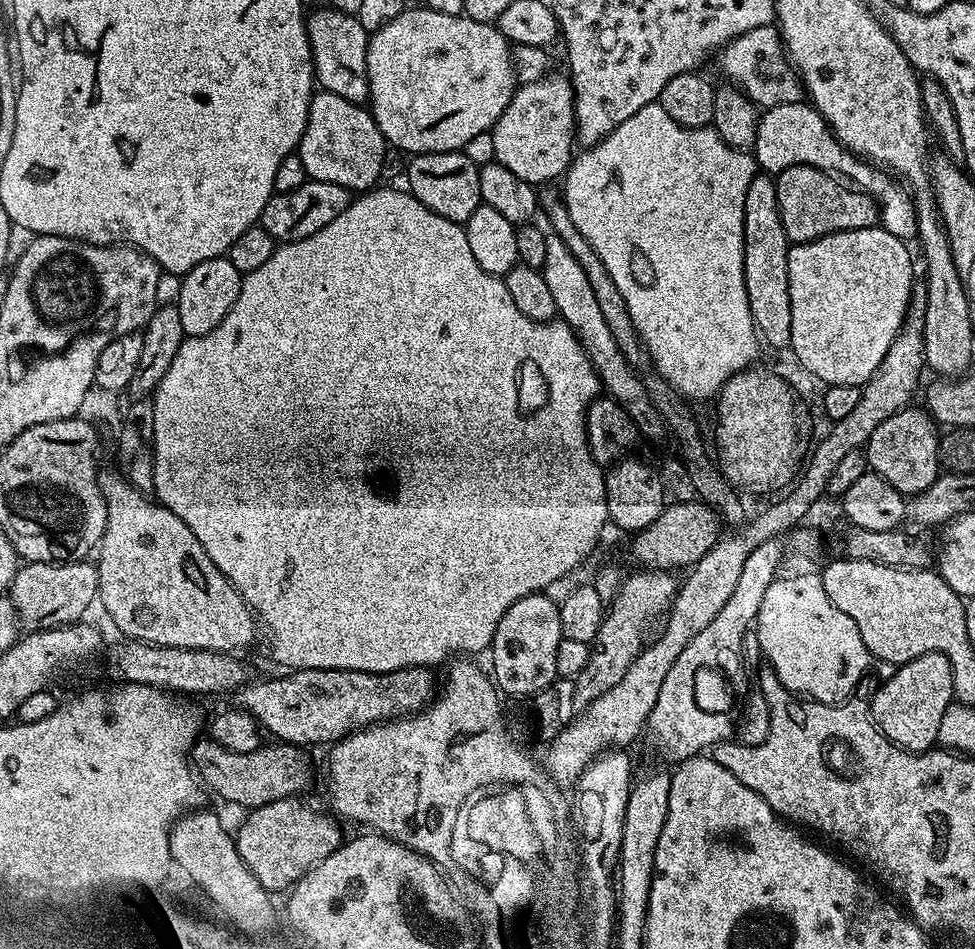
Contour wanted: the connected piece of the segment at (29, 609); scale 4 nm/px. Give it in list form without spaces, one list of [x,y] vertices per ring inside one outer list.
[[[69,562],[67,564],[30,564],[17,567],[16,577],[12,579],[10,595],[21,625],[28,632],[38,632],[46,628],[60,628],[63,624],[75,624],[80,616],[97,599],[98,574],[92,562]]]

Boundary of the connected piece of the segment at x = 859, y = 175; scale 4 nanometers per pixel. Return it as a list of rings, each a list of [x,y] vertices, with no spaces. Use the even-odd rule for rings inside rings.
[[[801,102],[798,104],[787,104],[786,106],[774,106],[773,108],[765,108],[760,112],[760,121],[758,122],[758,130],[756,131],[756,142],[754,145],[754,155],[756,157],[756,163],[758,165],[759,171],[764,174],[777,174],[790,166],[802,166],[805,164],[806,166],[817,167],[818,170],[831,173],[832,176],[837,178],[843,178],[849,185],[855,186],[860,191],[864,192],[867,195],[873,197],[876,200],[876,204],[880,210],[880,221],[879,223],[882,225],[884,229],[890,234],[894,234],[899,240],[903,240],[905,242],[911,241],[913,237],[916,235],[916,205],[914,203],[914,197],[909,191],[907,187],[899,179],[893,178],[889,173],[885,172],[882,168],[877,168],[875,164],[869,164],[860,159],[859,156],[855,156],[854,153],[851,152],[845,144],[841,144],[840,140],[836,137],[836,135],[830,131],[828,128],[828,123],[824,121],[822,118],[822,114],[818,114],[818,110],[812,107],[811,103]]]

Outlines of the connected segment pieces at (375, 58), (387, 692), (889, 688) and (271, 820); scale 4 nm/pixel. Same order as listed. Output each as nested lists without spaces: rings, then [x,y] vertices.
[[[426,6],[420,8],[405,7],[394,22],[386,22],[377,32],[371,33],[368,38],[368,49],[366,50],[366,74],[368,75],[368,104],[374,122],[380,133],[384,135],[385,141],[391,147],[400,149],[405,154],[419,154],[422,152],[459,152],[475,138],[477,134],[491,132],[492,127],[502,118],[506,106],[510,106],[512,95],[518,87],[514,66],[512,65],[512,48],[508,40],[498,31],[495,23],[483,24],[472,20],[469,16],[455,16],[454,14],[438,14],[438,10],[430,10]]]
[[[428,666],[393,672],[297,668],[284,674],[288,676],[245,683],[243,688],[236,689],[234,704],[249,712],[261,729],[277,741],[297,746],[331,746],[371,724],[419,712],[434,696],[432,672]]]
[[[922,654],[899,665],[896,672],[872,696],[870,719],[887,740],[907,752],[927,752],[937,743],[942,714],[953,702],[952,675],[946,654]]]
[[[285,798],[249,811],[240,829],[235,829],[238,854],[258,883],[264,885],[269,893],[276,894],[279,888],[291,889],[311,868],[322,863],[340,847],[340,828],[335,824],[337,821],[325,812],[307,808],[300,798]]]

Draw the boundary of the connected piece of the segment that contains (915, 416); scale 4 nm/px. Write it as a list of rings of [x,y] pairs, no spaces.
[[[916,407],[903,408],[886,418],[886,422],[882,422],[874,430],[874,434],[870,434],[866,445],[869,469],[886,478],[886,482],[890,482],[894,490],[903,492],[908,498],[925,492],[936,481],[942,468],[938,455],[938,425],[923,407]]]

